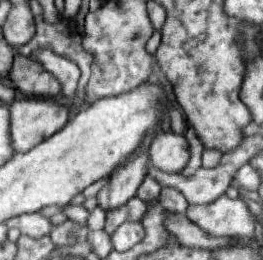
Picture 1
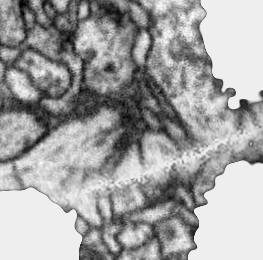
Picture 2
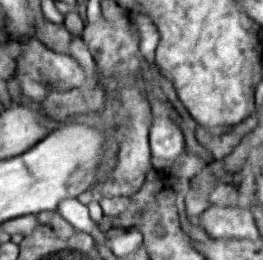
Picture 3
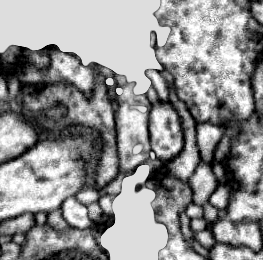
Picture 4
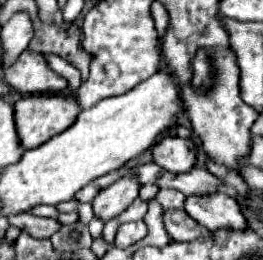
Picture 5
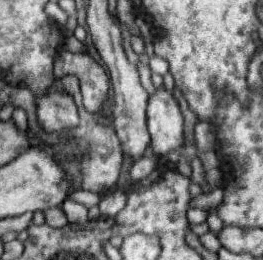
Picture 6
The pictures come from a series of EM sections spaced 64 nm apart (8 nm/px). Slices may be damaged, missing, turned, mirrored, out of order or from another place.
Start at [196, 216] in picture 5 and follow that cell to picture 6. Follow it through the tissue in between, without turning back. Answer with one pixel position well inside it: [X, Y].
[256, 242]

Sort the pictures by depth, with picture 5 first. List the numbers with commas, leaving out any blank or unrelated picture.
5, 1, 2, 3, 4, 6

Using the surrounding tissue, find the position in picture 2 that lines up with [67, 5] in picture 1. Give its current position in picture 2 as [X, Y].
[57, 10]

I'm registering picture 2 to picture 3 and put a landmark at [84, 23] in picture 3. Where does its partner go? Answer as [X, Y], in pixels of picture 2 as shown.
[74, 28]

